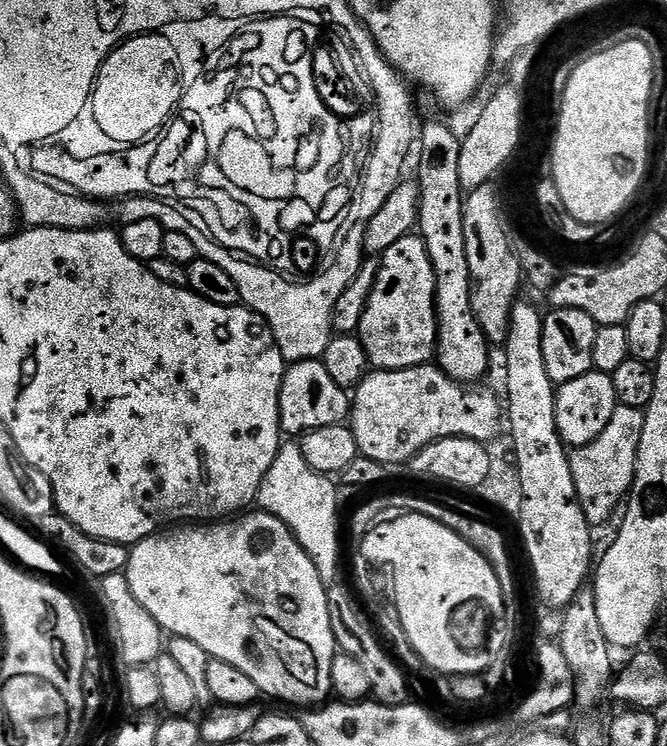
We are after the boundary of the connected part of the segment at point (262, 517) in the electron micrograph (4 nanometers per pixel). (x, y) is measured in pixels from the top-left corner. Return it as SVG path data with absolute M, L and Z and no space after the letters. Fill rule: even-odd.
M248 510L235 518L225 518L219 522L200 522L195 526L176 526L171 530L161 530L146 537L145 540L131 545L126 575L134 598L138 598L138 602L142 602L142 606L146 606L146 610L150 610L154 622L158 622L165 633L190 638L190 642L198 642L198 646L202 646L202 650L206 650L209 658L230 662L230 666L238 666L238 670L242 670L242 674L254 678L254 686L258 686L258 690L265 697L273 696L274 699L281 700L284 704L320 706L332 696L330 662L334 662L338 649L334 630L330 626L326 581L320 577L310 554L306 554L306 550L302 550L302 546L296 541L290 529L269 512Z

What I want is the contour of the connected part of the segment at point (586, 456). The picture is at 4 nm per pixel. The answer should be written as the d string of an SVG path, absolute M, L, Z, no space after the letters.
M617 404L614 418L606 422L606 430L602 430L602 434L598 434L594 442L571 453L576 498L580 501L589 525L606 523L615 514L616 507L618 512L622 501L632 491L632 484L636 480L638 442L642 442L643 425L643 408Z

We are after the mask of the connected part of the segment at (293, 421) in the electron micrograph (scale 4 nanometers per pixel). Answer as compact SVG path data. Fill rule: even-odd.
M323 359L297 360L289 363L284 370L280 391L280 430L281 433L296 438L310 430L322 426L345 423L350 416L350 393L334 383L334 378L326 374Z

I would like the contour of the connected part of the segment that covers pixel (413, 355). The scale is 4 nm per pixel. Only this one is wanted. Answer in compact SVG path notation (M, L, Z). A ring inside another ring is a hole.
M419 234L398 238L398 242L379 257L379 262L380 269L374 288L370 290L358 333L369 365L376 370L402 370L429 363L436 354L436 279L424 240Z

